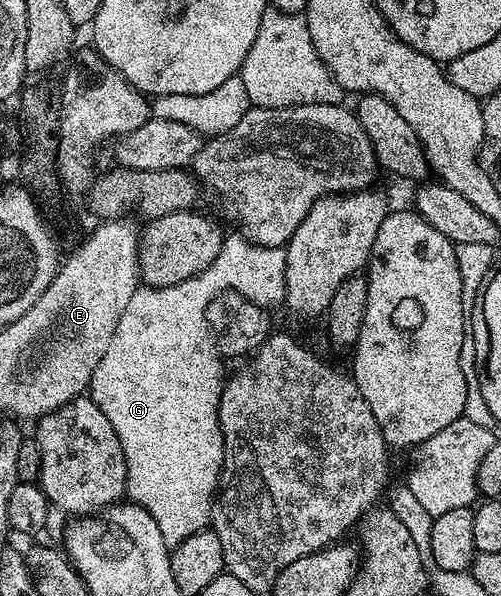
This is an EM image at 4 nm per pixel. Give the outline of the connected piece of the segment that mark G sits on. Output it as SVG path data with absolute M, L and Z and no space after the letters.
M233 232L225 237L214 264L198 272L198 276L190 276L190 280L166 288L141 285L134 296L130 296L130 304L126 304L126 312L122 312L114 336L110 336L106 356L102 356L98 368L94 368L90 397L102 412L106 412L106 420L110 420L114 432L118 432L126 456L127 497L154 516L154 524L158 524L162 540L166 540L170 548L182 544L182 540L194 536L194 532L209 529L212 520L212 499L220 484L224 459L218 404L226 373L222 355L206 324L206 308L214 296L240 284L236 282L252 282L250 297L260 306L272 308L275 302L283 303L286 288L284 250L278 246L256 246L243 234Z

